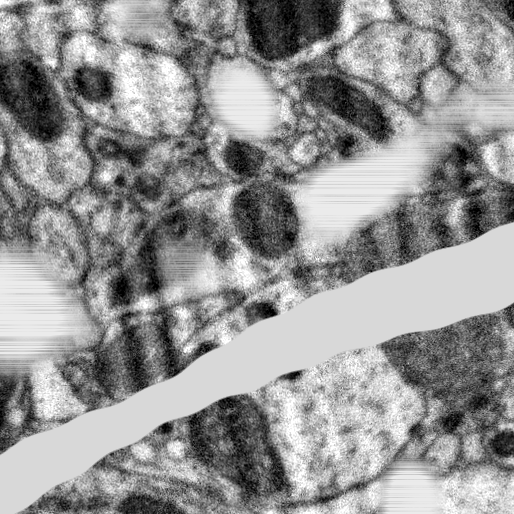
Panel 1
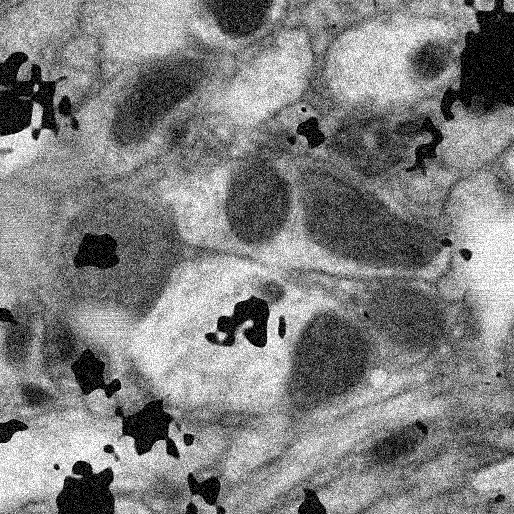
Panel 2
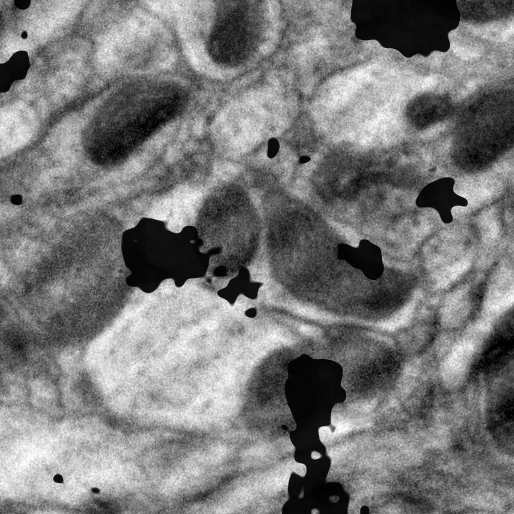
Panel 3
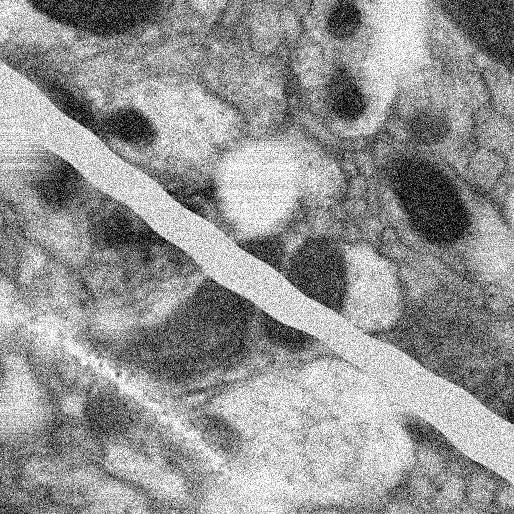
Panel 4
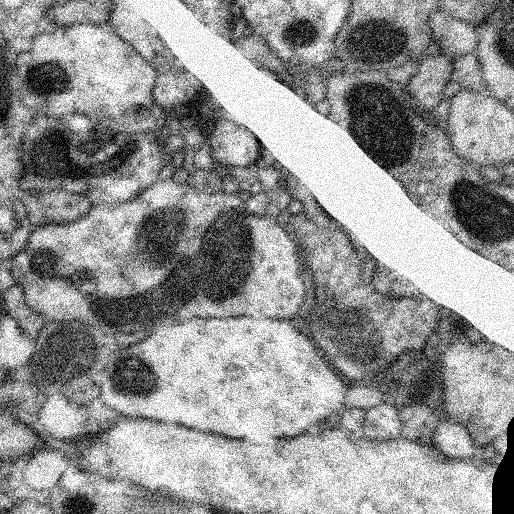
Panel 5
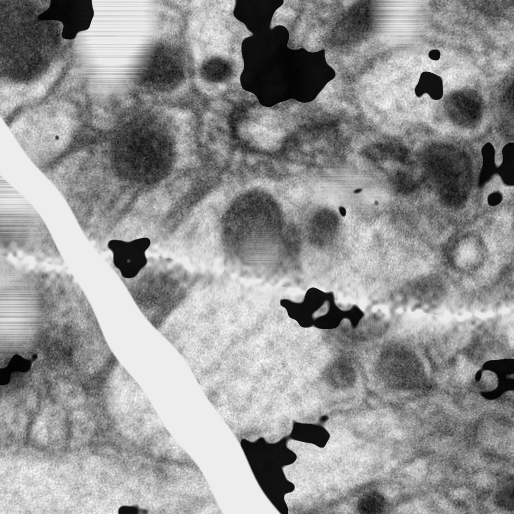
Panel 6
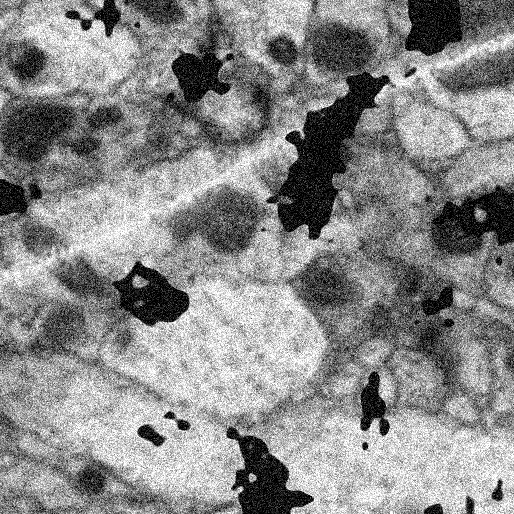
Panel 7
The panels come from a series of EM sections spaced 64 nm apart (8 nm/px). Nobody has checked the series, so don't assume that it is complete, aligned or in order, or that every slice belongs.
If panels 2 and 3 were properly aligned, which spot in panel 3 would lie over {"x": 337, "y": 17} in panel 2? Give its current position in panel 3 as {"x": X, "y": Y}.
{"x": 328, "y": 60}

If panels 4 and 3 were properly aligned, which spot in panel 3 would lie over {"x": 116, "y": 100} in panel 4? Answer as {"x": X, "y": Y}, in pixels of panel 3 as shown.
{"x": 454, "y": 83}

